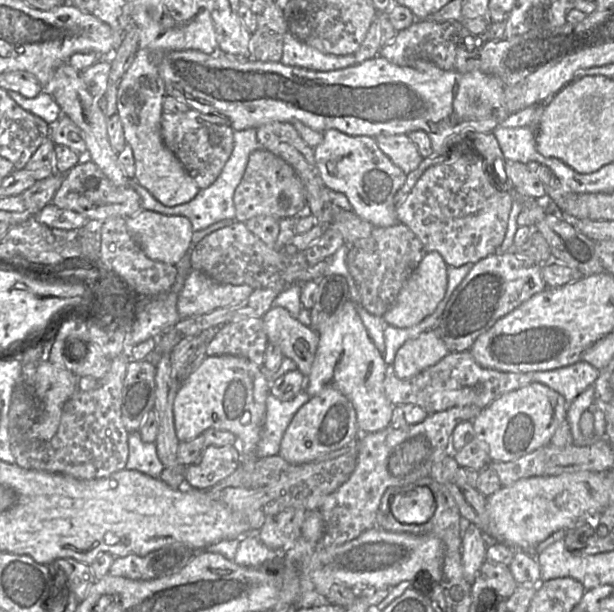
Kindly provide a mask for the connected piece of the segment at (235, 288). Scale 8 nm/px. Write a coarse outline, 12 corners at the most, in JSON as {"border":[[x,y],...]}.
{"border":[[192,269],[179,293],[181,319],[236,305],[253,291]]}

